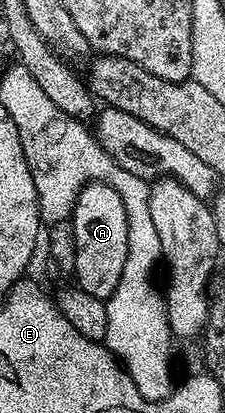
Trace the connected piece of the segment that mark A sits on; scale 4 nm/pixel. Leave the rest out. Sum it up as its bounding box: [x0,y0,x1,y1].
[73,183,127,299]

